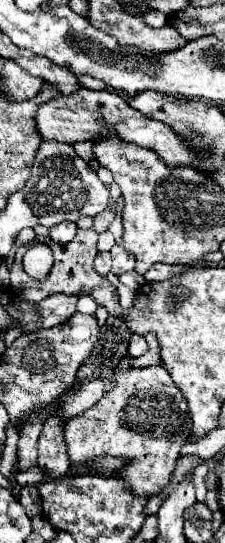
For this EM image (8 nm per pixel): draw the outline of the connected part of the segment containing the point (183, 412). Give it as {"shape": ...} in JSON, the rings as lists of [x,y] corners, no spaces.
{"shape":[[[160,364],[116,374],[114,386],[108,392],[104,392],[104,398],[100,398],[100,402],[96,402],[92,410],[86,410],[84,414],[78,414],[76,418],[72,418],[72,422],[66,422],[66,428],[64,428],[68,456],[72,464],[80,464],[82,472],[86,472],[86,468],[90,466],[90,460],[98,456],[122,456],[130,460],[130,466],[124,468],[118,476],[128,478],[134,492],[140,496],[154,496],[156,492],[160,492],[160,484],[170,480],[174,464],[180,458],[178,448],[188,440],[190,432],[192,432],[192,426],[190,426],[186,400],[182,392],[176,388],[176,384],[172,382],[168,370],[164,370],[164,366]]]}

